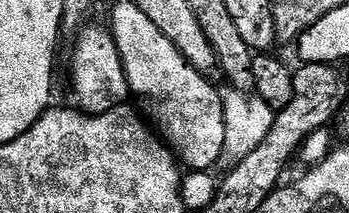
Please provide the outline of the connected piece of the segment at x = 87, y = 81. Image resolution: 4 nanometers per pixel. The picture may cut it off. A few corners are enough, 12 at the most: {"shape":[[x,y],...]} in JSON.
{"shape":[[105,24],[78,34],[70,57],[77,104],[126,105],[130,84]]}

